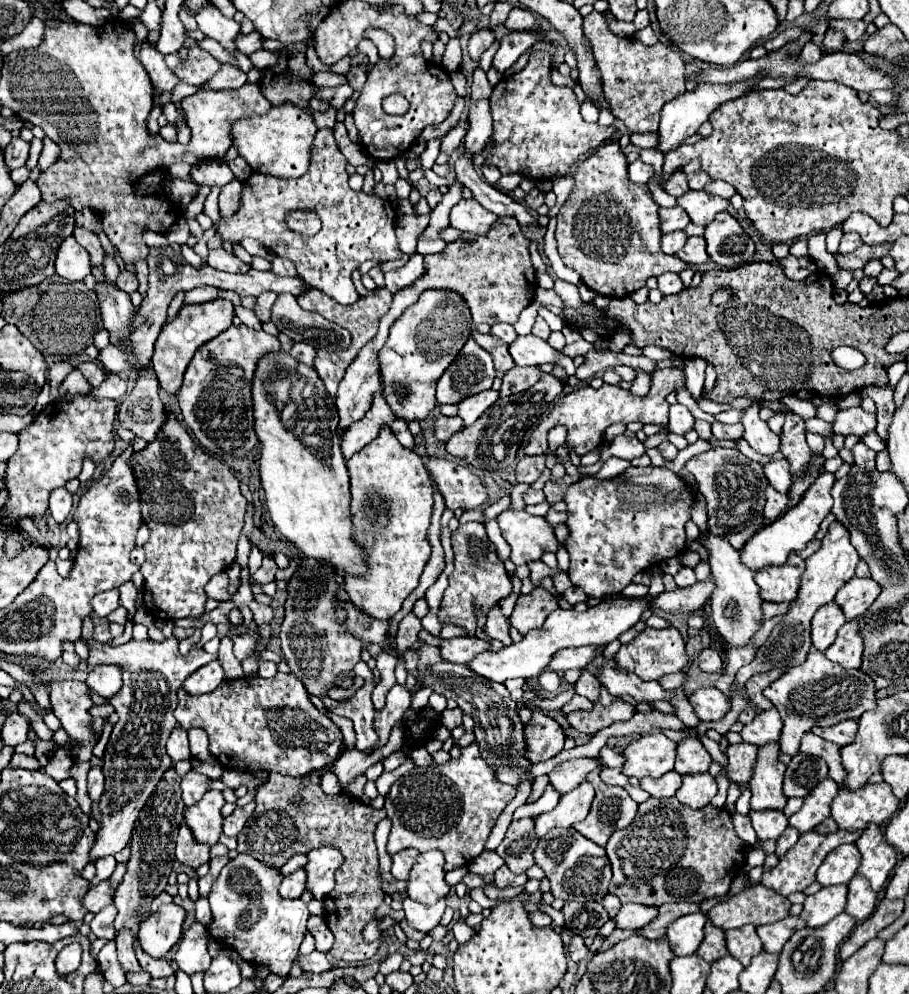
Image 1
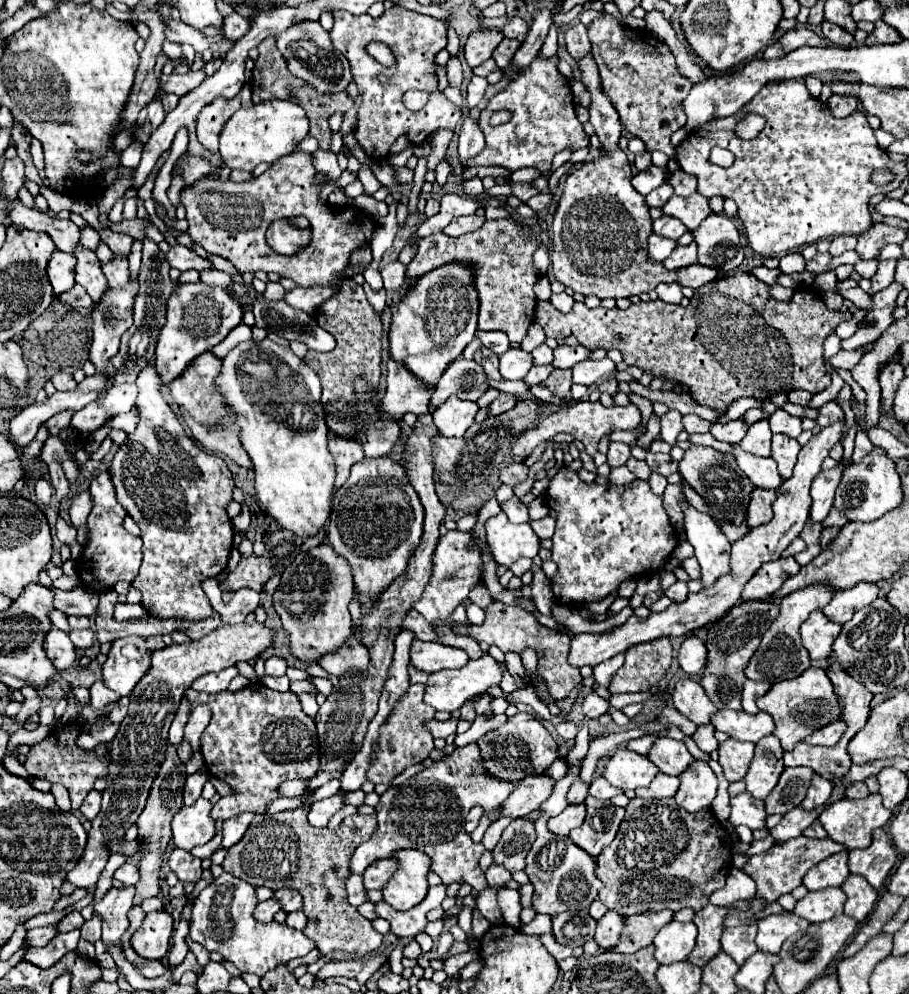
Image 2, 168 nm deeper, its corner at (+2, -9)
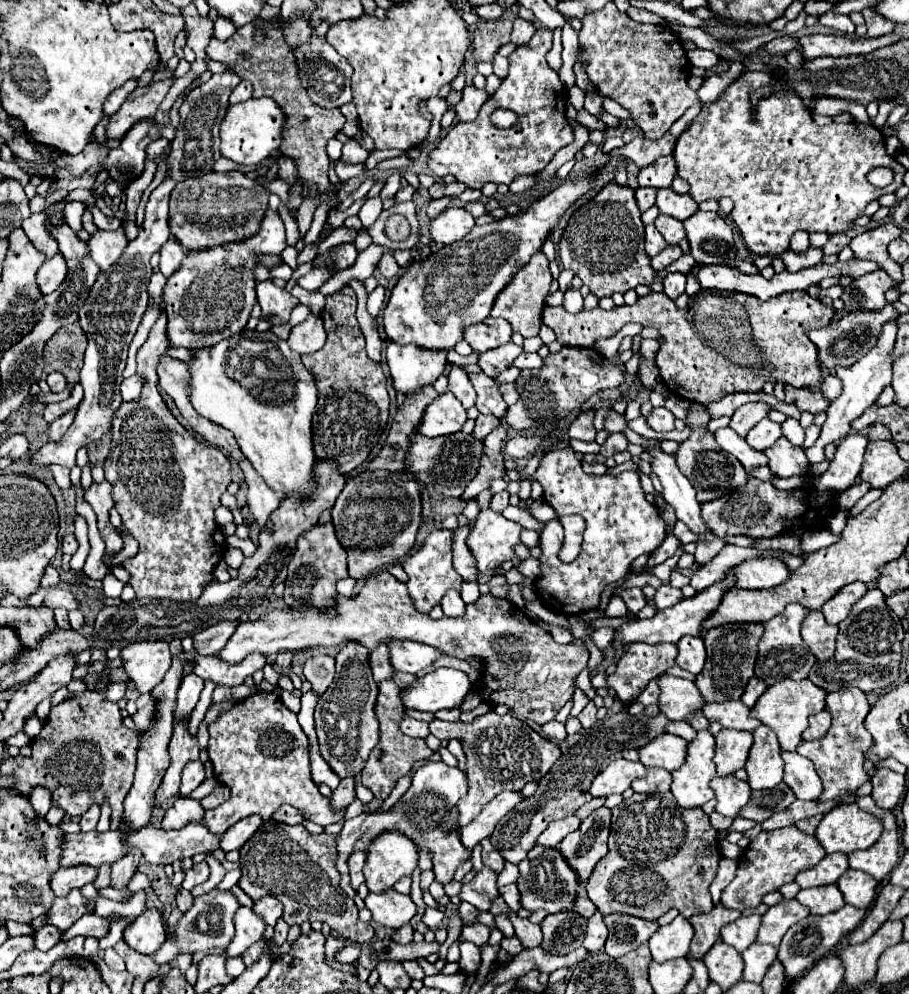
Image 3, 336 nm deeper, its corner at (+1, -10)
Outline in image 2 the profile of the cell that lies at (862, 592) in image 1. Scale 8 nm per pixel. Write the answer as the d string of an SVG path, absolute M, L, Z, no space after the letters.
M860 583L840 593L834 593L832 601L822 611L830 621L846 623L858 609L870 605L876 597L878 597L878 587L874 583Z

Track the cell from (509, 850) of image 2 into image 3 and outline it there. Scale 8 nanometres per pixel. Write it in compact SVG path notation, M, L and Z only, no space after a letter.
M613 714L605 716L601 722L597 722L593 728L583 730L579 734L579 742L571 746L567 752L561 754L561 758L553 764L549 774L545 774L539 782L537 792L521 802L517 810L509 812L501 822L497 824L495 832L491 834L491 844L501 852L501 856L511 862L519 864L521 858L535 846L539 834L553 822L555 818L565 818L569 814L575 814L577 808L581 808L585 802L591 800L589 788L593 778L607 766L609 756L621 752L623 748L641 748L659 734L663 734L663 726L667 724L667 718L663 714L649 718L645 714L631 716L631 714Z

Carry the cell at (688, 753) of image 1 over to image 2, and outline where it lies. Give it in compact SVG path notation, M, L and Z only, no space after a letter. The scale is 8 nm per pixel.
M658 737L648 753L652 763L666 775L680 775L694 761L690 751L682 741L670 737Z

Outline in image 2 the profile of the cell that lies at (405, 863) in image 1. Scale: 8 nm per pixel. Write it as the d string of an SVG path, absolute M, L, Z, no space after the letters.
M380 859L368 865L368 869L362 873L364 887L366 889L382 889L388 883L388 877L396 871L396 861L394 859Z

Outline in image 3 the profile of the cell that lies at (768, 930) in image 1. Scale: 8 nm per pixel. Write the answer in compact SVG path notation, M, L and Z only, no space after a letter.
M785 900L779 906L771 906L761 918L761 928L757 932L759 944L771 944L779 948L783 934L789 926L809 916L809 908L801 906L797 900Z

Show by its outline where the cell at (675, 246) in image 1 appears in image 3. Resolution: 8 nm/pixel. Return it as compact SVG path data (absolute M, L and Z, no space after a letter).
M651 224L651 226L645 226L645 250L647 254L653 258L655 254L659 254L663 248L667 246L665 238L659 234L659 230Z

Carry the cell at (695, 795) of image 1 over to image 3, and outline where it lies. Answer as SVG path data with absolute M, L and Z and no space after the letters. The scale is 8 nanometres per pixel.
M705 730L697 732L697 738L687 746L685 764L673 772L671 792L679 806L695 808L715 798L711 788L711 780L717 776L713 754L715 738Z

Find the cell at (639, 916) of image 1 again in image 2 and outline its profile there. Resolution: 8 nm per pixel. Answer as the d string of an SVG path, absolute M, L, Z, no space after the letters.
M606 911L604 917L596 921L594 941L598 943L600 949L610 949L616 945L616 941L620 939L620 933L622 933L622 921L624 921L624 917L620 917L618 913L612 913L612 911Z

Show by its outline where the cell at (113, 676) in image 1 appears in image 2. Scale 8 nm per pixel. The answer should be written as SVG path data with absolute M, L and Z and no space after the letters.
M160 635L150 636L148 639L144 639L144 637L122 637L122 639L116 639L112 643L110 653L108 653L108 661L102 667L104 685L110 687L112 691L116 691L120 697L130 695L132 689L136 687L136 683L140 681L140 677L144 677L144 673L148 671L152 649L162 649L162 647L166 647L166 645L164 645Z

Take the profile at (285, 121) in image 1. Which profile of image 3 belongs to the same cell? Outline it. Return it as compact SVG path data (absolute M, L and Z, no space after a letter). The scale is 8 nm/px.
M249 98L241 104L229 106L223 122L221 122L221 154L235 164L241 166L257 166L261 164L269 154L279 150L283 142L283 128L285 128L285 112L273 98Z

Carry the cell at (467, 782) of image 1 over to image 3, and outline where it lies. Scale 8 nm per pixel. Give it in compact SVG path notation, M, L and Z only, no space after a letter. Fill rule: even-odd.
M439 760L439 762L427 762L425 766L421 766L415 772L411 788L395 802L395 806L391 806L389 810L363 812L363 814L355 816L353 820L345 820L343 830L341 830L341 838L337 842L337 850L339 850L337 870L341 874L349 874L349 864L347 862L349 862L349 856L355 850L365 852L369 848L369 844L379 834L383 834L387 830L389 832L397 830L397 832L405 834L407 838L411 838L419 848L427 848L431 852L435 880L439 884L443 884L443 886L449 884L453 880L453 872L465 860L469 860L469 856L471 856L471 852L461 842L459 830L457 828L453 830L453 824L457 824L457 820L459 820L457 802L467 794L467 788L469 788L467 786L467 776L459 768L447 766L443 760ZM415 814L421 814L421 816L415 816Z

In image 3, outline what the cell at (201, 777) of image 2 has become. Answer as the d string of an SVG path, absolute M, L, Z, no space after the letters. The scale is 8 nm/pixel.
M199 760L189 762L189 766L185 766L185 774L183 774L183 784L181 784L181 796L189 796L201 782L205 780L205 770L203 764Z

